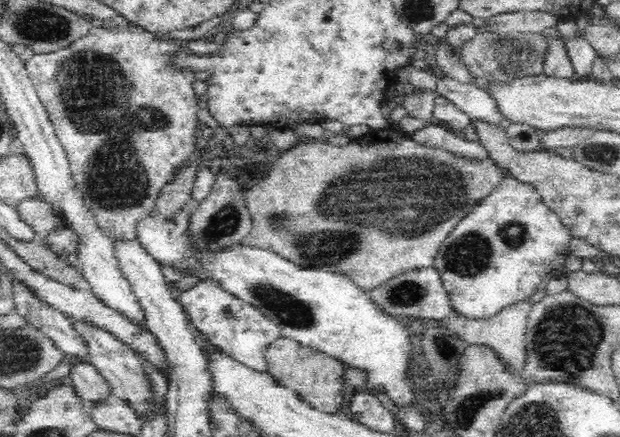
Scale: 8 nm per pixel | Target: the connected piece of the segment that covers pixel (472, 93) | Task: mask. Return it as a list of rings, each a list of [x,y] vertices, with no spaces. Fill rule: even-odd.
[[[438,73],[438,80],[434,90],[438,96],[449,100],[455,107],[461,109],[472,122],[485,120],[507,128],[509,121],[503,119],[497,110],[497,105],[481,87],[471,81],[460,81],[445,77]]]

